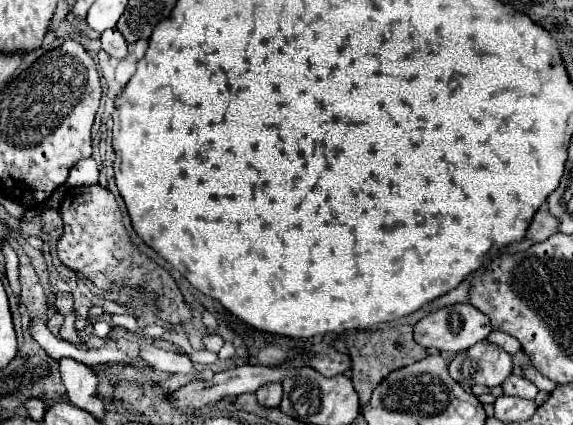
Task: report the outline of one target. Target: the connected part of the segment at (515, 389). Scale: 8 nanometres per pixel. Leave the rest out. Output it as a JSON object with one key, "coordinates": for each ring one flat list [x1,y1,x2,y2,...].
{"coordinates":[[517,376,507,378,507,382,503,382,501,388,503,388,505,396,519,396,519,398,529,398,529,400,533,400,535,394,539,392,533,382,525,380,525,378,517,378]]}

